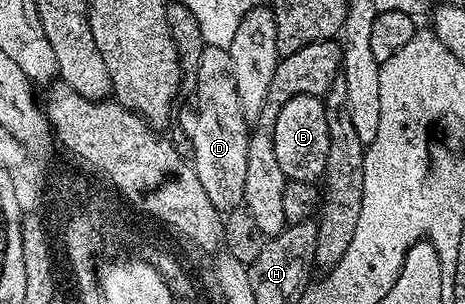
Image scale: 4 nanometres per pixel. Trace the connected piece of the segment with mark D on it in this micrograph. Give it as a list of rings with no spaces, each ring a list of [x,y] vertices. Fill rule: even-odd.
[[[203,46],[198,55],[198,84],[194,87],[194,108],[190,115],[182,119],[182,131],[194,150],[192,166],[196,177],[200,177],[200,185],[204,185],[204,193],[208,193],[208,201],[216,205],[220,212],[233,211],[234,208],[243,206],[244,173],[248,173],[248,141],[251,128],[242,106],[240,97],[236,97],[236,77],[232,77],[232,57],[225,47]]]

